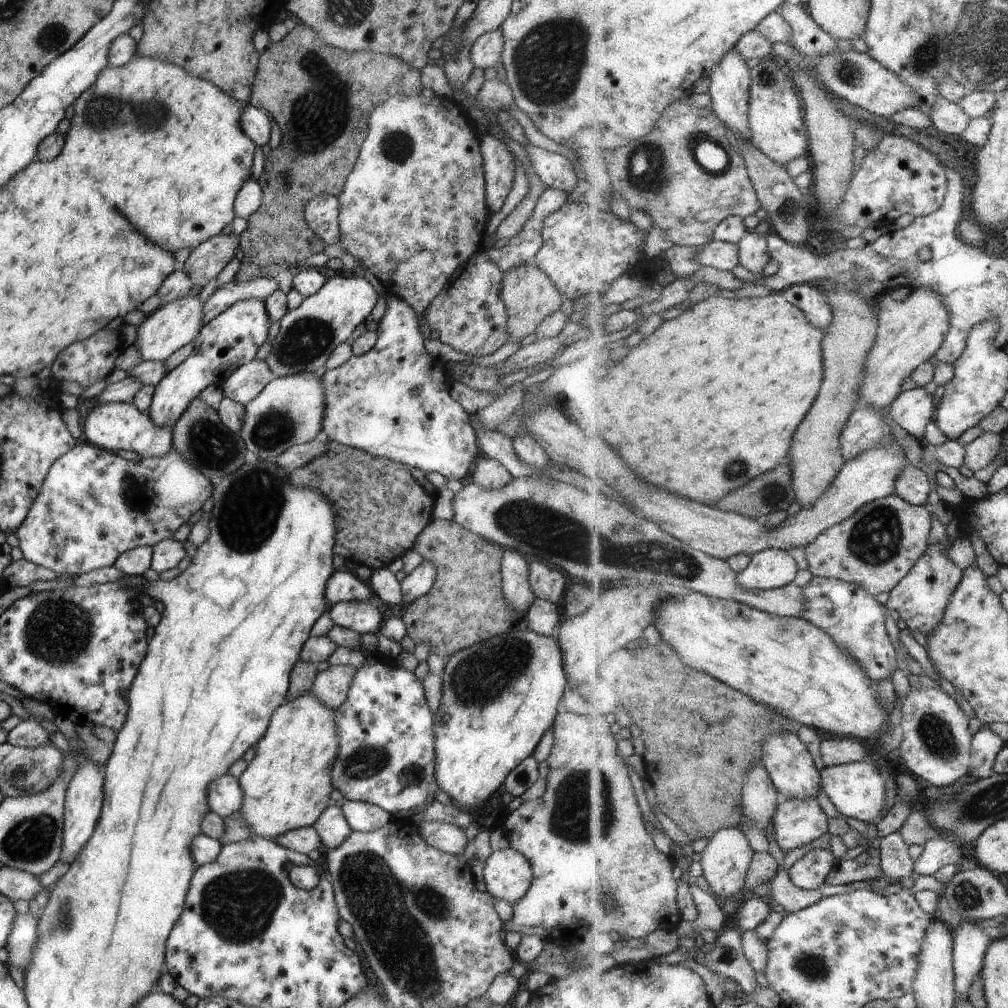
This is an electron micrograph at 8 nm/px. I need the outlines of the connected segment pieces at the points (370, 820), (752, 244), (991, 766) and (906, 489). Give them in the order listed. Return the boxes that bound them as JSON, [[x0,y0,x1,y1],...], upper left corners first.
[[340,800,393,831],[738,233,772,277],[971,725,1007,779],[895,466,933,505]]

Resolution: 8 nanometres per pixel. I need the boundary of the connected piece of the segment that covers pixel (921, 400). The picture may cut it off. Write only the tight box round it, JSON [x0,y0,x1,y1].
[890,387,938,448]

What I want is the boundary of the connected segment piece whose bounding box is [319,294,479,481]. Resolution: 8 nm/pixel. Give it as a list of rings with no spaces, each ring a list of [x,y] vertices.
[[[386,294],[375,317],[378,326],[373,347],[364,354],[352,355],[337,368],[324,370],[321,374],[325,412],[320,436],[347,448],[363,450],[369,456],[385,458],[407,468],[417,468],[426,474],[437,472],[447,479],[466,481],[479,450],[475,446],[474,429],[470,426],[468,414],[449,396],[444,362],[425,352],[417,318],[403,300]]]

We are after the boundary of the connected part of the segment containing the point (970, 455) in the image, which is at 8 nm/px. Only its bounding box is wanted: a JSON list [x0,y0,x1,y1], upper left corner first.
[964,432,1005,472]

